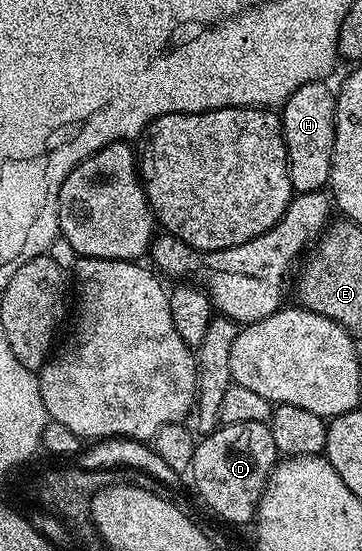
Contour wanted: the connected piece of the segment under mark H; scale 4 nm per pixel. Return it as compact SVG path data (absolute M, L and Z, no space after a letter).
M326 81L300 85L300 89L296 89L296 93L292 93L280 107L288 177L291 188L299 195L323 190L330 182L336 110L336 95L332 87L330 91L330 85Z

